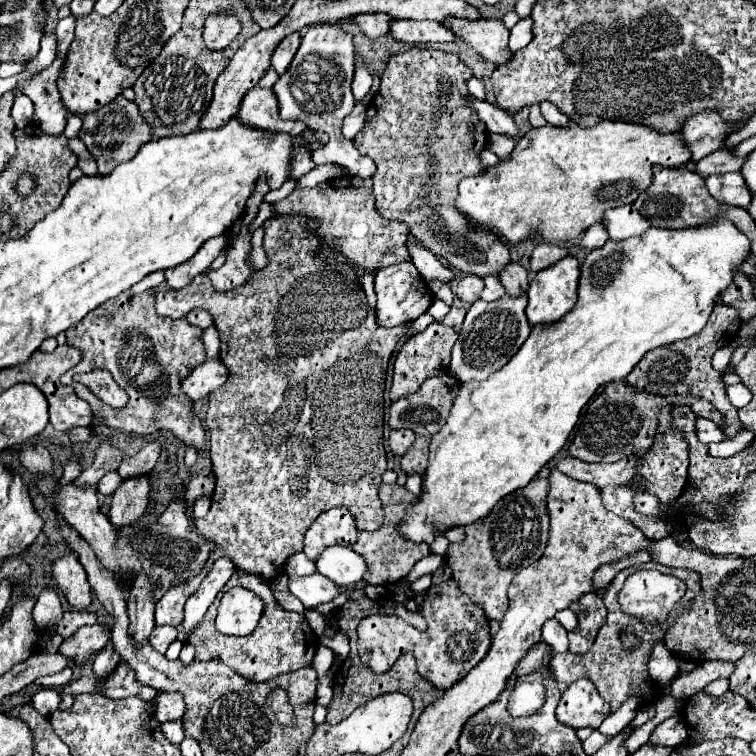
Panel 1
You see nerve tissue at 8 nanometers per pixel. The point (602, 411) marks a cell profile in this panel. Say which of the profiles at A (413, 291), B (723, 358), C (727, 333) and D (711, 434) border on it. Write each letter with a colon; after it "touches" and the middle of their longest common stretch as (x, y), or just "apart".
A: apart
B: apart
C: touches (675, 394)
D: touches (708, 419)

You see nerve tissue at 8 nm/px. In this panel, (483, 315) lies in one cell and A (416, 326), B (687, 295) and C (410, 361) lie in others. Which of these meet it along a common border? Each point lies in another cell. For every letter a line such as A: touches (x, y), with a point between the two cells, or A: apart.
A: apart
B: touches (487, 378)
C: touches (451, 350)

